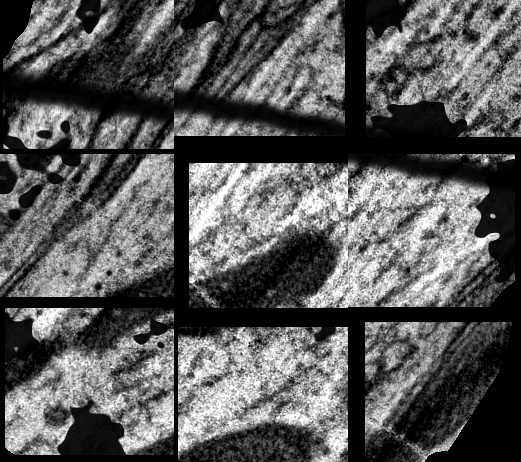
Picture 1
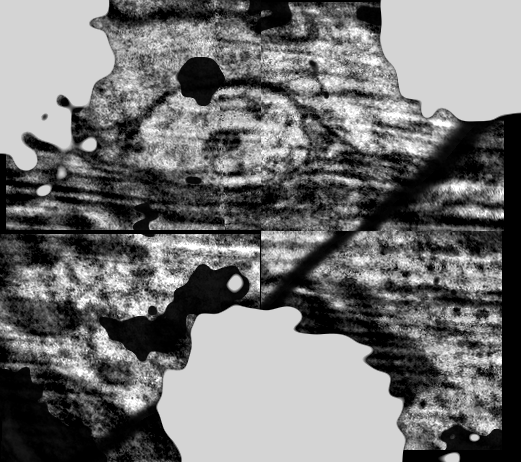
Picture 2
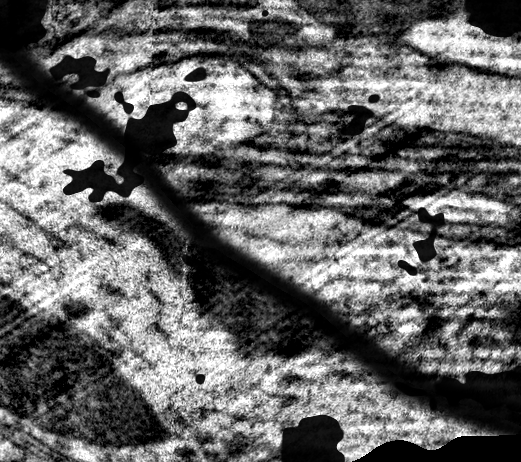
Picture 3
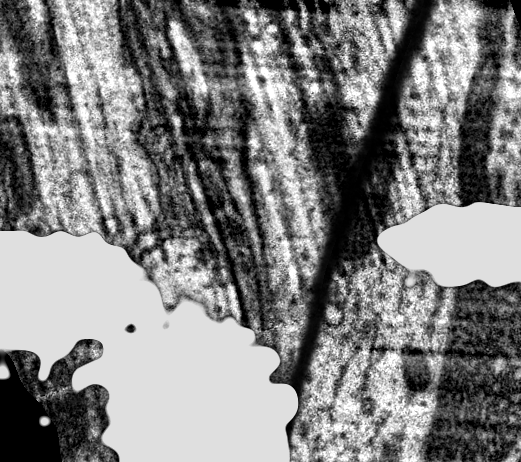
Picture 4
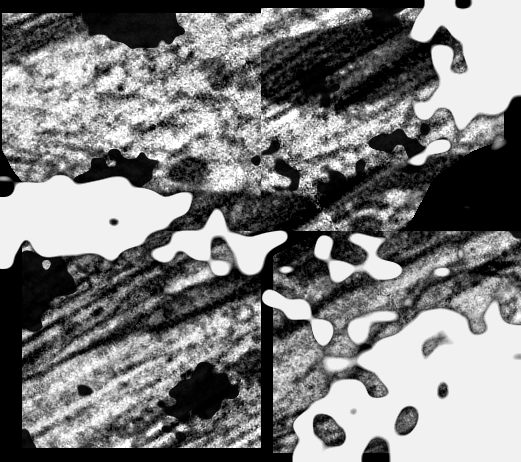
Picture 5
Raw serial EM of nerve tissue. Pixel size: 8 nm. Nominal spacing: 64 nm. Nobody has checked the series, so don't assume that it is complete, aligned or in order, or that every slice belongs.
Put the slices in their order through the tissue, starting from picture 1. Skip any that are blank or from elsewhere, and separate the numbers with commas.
1, 3, 5, 4, 2

